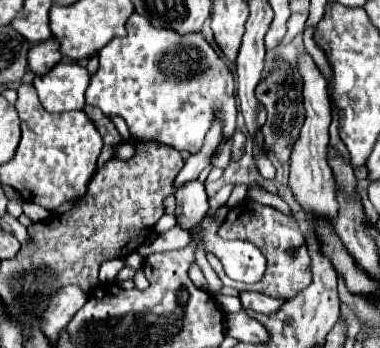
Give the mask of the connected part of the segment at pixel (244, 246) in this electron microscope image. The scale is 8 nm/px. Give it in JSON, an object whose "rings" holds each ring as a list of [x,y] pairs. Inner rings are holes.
{"rings":[[[229,207],[215,211],[217,219],[205,219],[203,239],[205,251],[211,251],[222,263],[226,275],[239,282],[256,283],[265,273],[265,257],[247,241],[223,241],[217,237],[217,229],[223,223]]]}

